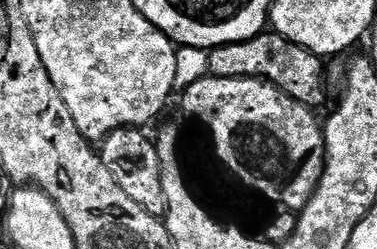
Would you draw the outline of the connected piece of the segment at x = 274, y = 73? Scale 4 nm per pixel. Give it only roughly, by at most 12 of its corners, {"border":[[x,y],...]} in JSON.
{"border":[[275,32],[208,51],[214,78],[262,78],[316,108],[320,55]]}

